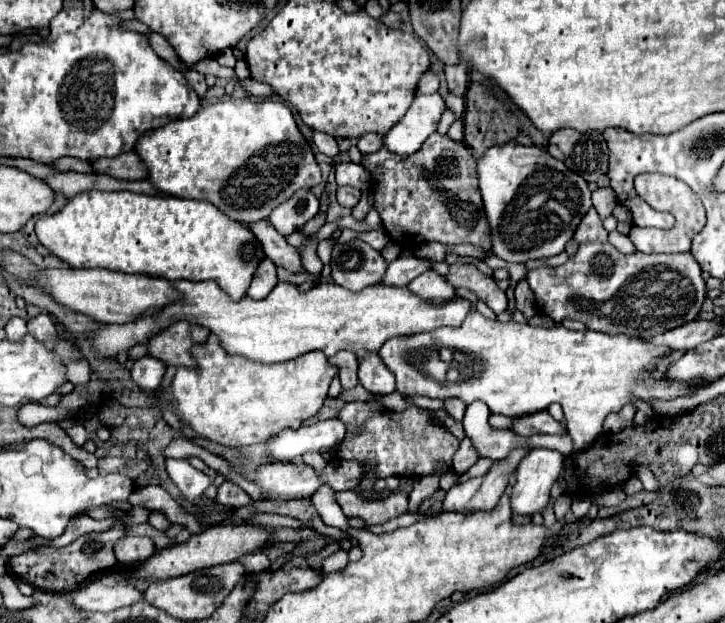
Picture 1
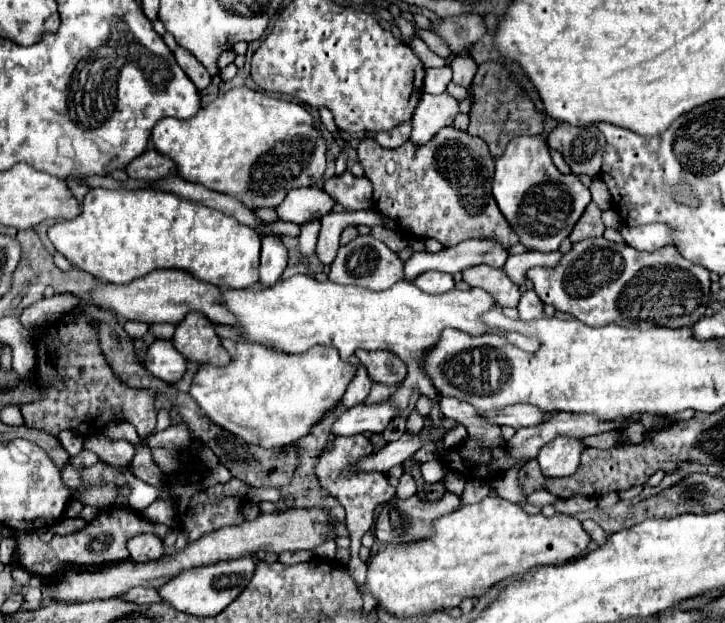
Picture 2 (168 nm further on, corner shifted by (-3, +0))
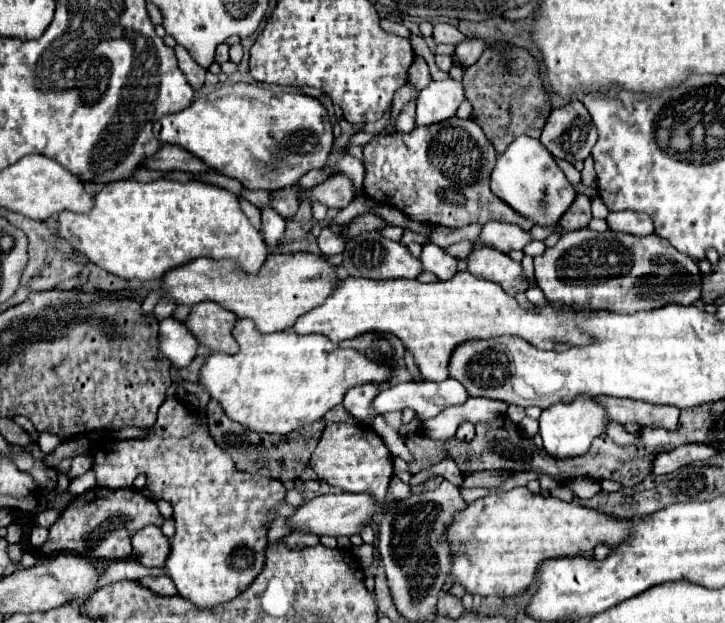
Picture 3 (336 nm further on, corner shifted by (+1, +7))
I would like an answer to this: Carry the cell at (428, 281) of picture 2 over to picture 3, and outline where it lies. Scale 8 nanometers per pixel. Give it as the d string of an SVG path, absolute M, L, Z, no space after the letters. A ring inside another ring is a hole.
M425 243L423 253L421 253L421 263L425 271L435 273L439 279L449 279L457 273L457 259L445 253L445 249L437 247L435 243Z

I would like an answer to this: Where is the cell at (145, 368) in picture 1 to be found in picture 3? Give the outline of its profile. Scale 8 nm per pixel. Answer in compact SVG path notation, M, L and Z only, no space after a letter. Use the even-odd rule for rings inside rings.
M167 317L161 321L159 327L159 347L163 355L171 361L171 365L183 369L197 355L199 341L191 333L187 333L185 323L175 317Z

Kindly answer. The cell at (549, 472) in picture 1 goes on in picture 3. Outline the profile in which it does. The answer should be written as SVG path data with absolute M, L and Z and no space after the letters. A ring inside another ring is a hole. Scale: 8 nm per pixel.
M577 397L577 401L571 403L557 403L551 405L541 413L539 419L539 431L543 437L543 445L547 453L555 459L567 459L567 457L579 457L587 453L591 441L605 433L605 427L609 421L605 421L605 409L597 405L597 397Z

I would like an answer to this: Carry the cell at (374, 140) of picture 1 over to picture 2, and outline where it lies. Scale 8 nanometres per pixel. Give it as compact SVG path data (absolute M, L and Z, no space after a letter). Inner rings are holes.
M411 122L401 124L389 132L377 132L373 138L377 140L377 144L381 144L381 148L397 148L403 142L407 142L409 138L409 130L411 130Z

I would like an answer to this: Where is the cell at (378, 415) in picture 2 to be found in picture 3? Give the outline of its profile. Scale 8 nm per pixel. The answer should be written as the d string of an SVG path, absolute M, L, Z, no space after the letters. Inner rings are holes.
M445 379L441 383L435 381L411 381L397 383L389 389L381 391L373 407L379 413L387 411L403 411L405 407L413 409L421 421L435 417L449 405L463 405L467 401L467 391L457 379Z

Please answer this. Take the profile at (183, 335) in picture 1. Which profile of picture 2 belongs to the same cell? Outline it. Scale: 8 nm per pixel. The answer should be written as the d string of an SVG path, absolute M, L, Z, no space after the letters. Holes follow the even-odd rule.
M189 312L185 320L177 324L171 342L173 348L189 362L225 366L231 360L215 334L215 326L201 312Z

